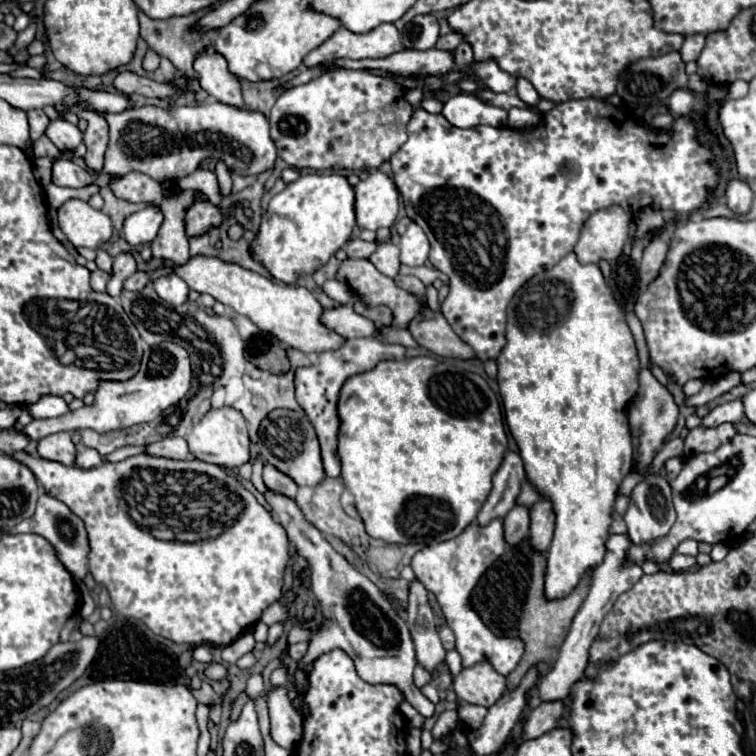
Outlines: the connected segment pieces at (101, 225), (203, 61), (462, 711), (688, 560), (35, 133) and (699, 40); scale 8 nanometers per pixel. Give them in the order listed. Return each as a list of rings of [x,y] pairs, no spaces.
[[[68,200],[58,210],[60,228],[66,238],[76,246],[102,248],[112,236],[112,222],[106,214],[92,208],[84,200]]]
[[[208,48],[198,54],[194,70],[200,74],[202,88],[222,104],[244,108],[240,82],[234,74],[228,74],[228,66],[214,48]]]
[[[462,704],[462,706],[458,708],[458,718],[460,718],[460,724],[462,724],[466,730],[476,730],[476,728],[482,726],[486,712],[488,712],[488,710],[486,710],[484,706]]]
[[[674,554],[674,556],[670,558],[670,562],[668,562],[668,566],[670,566],[672,570],[676,570],[676,572],[688,570],[688,568],[692,568],[694,564],[696,564],[696,558],[694,558],[694,556],[684,556],[684,554]]]
[[[28,110],[28,122],[30,122],[30,134],[32,134],[32,140],[40,138],[48,126],[48,116],[42,112],[42,110]]]
[[[692,34],[692,36],[686,36],[684,46],[680,48],[680,54],[682,54],[684,62],[690,62],[700,56],[702,48],[704,48],[704,34]]]

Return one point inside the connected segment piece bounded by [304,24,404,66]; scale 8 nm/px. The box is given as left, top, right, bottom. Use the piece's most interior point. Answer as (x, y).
(384, 40)

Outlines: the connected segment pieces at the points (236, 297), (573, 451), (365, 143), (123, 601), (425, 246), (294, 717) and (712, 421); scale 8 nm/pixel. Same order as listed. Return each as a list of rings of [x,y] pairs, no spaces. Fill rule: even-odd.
[[[208,256],[190,258],[184,266],[176,268],[176,274],[184,278],[192,290],[214,296],[218,302],[234,308],[236,314],[248,316],[260,330],[274,334],[286,346],[298,348],[306,354],[338,350],[346,342],[340,334],[336,334],[334,330],[326,328],[320,322],[324,308],[316,300],[316,296],[304,286],[274,284],[272,280],[256,272],[250,272],[236,264],[228,264],[218,258],[208,258]]]
[[[570,252],[554,268],[530,278],[508,306],[508,342],[498,362],[498,386],[508,428],[520,448],[526,476],[556,506],[556,530],[548,548],[546,598],[564,598],[588,568],[602,564],[618,484],[632,468],[628,402],[638,390],[638,352],[626,316],[598,264],[580,264]]]
[[[338,70],[336,74],[322,74],[316,82],[296,86],[296,90],[286,90],[276,100],[268,122],[270,136],[278,148],[278,156],[294,168],[310,170],[330,170],[330,168],[354,168],[354,170],[374,170],[406,142],[404,126],[412,116],[412,106],[404,98],[406,90],[396,86],[390,78],[380,78],[374,74],[364,74],[362,70]]]
[[[24,450],[14,452],[12,458],[16,458],[22,464],[26,464],[34,472],[34,476],[38,478],[38,482],[44,486],[46,494],[50,494],[52,498],[62,500],[78,518],[84,520],[84,526],[86,526],[88,538],[90,538],[90,546],[92,546],[92,550],[90,550],[90,574],[92,574],[92,578],[108,590],[110,602],[112,602],[112,606],[114,606],[114,610],[118,614],[122,614],[124,618],[134,618],[134,620],[144,622],[154,634],[164,636],[164,638],[168,638],[172,642],[178,642],[178,644],[186,642],[186,644],[192,644],[192,646],[200,646],[200,644],[226,646],[226,644],[234,642],[242,634],[244,628],[256,624],[260,620],[262,612],[272,602],[276,602],[282,596],[284,568],[288,566],[288,560],[290,560],[290,540],[286,536],[286,530],[282,528],[282,524],[278,524],[272,518],[272,514],[262,504],[258,504],[258,500],[254,498],[254,494],[248,492],[238,482],[238,478],[230,476],[222,466],[208,464],[208,462],[198,460],[198,458],[194,458],[194,460],[172,460],[172,458],[150,456],[150,454],[130,456],[130,458],[122,460],[122,462],[102,462],[100,466],[90,468],[90,470],[84,470],[80,466],[64,466],[60,462],[54,462],[54,460],[32,456],[32,454],[24,452]],[[130,486],[136,488],[140,504],[144,508],[144,530],[128,514],[128,502],[124,500],[124,492],[130,490]]]
[[[414,222],[400,236],[398,248],[400,248],[400,262],[402,264],[423,266],[428,260],[428,250],[430,250],[428,238],[422,232],[422,228],[418,224],[414,224]]]
[[[278,666],[270,676],[272,690],[268,692],[268,708],[272,722],[272,738],[286,750],[302,740],[302,716],[294,710],[288,692],[294,688],[286,666]]]
[[[732,400],[732,402],[726,402],[722,406],[716,406],[714,410],[710,410],[704,418],[702,418],[702,426],[718,426],[718,424],[724,424],[724,422],[740,422],[744,416],[744,406],[742,406],[742,400]]]

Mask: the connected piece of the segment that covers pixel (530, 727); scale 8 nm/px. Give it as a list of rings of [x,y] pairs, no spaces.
[[[542,702],[526,718],[524,740],[538,738],[538,736],[550,732],[552,728],[556,728],[562,712],[564,712],[564,704],[562,702]]]

